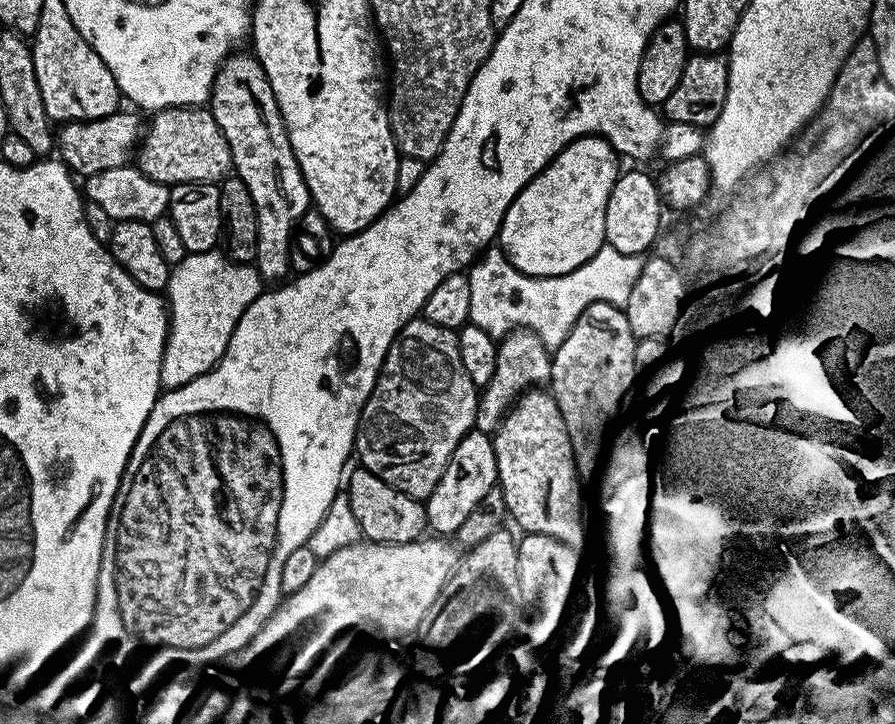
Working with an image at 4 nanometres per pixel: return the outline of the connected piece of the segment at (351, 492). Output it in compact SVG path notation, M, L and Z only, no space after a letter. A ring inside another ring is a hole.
M363 466L349 471L346 476L346 495L354 518L358 518L361 537L374 544L409 544L421 539L428 528L428 510L421 501L402 494L394 486L382 482Z

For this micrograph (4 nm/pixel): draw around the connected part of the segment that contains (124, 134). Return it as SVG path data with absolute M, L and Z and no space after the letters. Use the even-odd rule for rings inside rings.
M118 110L97 120L70 120L59 125L58 135L54 140L58 152L60 148L59 159L67 164L77 177L87 178L102 174L102 170L123 168L133 159L142 139L141 113L136 110L124 111Z

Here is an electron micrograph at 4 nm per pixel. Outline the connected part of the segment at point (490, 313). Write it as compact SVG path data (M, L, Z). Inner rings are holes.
M492 246L466 272L470 282L470 314L468 319L482 330L486 330L486 334L490 334L493 338L505 336L506 333L513 332L515 328L525 328L531 332L536 332L545 347L554 350L558 346L562 346L566 334L570 334L574 322L578 322L578 318L582 314L582 310L586 310L586 306L590 306L594 302L606 302L615 308L623 308L626 302L630 302L630 290L634 290L634 282L638 278L640 267L644 261L643 255L627 256L618 250L605 246L598 250L598 254L594 254L594 258L590 258L590 262L578 266L578 270L570 270L570 274L528 276L525 272L519 272L508 261L503 248Z

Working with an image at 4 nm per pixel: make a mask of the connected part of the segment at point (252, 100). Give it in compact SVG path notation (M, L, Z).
M233 51L220 63L220 69L212 83L210 107L214 114L214 122L218 122L222 134L226 134L226 142L230 142L235 175L239 176L242 182L246 182L246 190L250 190L250 198L254 198L254 210L258 210L258 250L254 267L265 281L280 282L289 275L292 263L288 247L300 219L309 211L310 197L304 175L298 166L298 158L290 146L290 138L282 114L278 110L274 90L255 55L251 51L240 51Z

